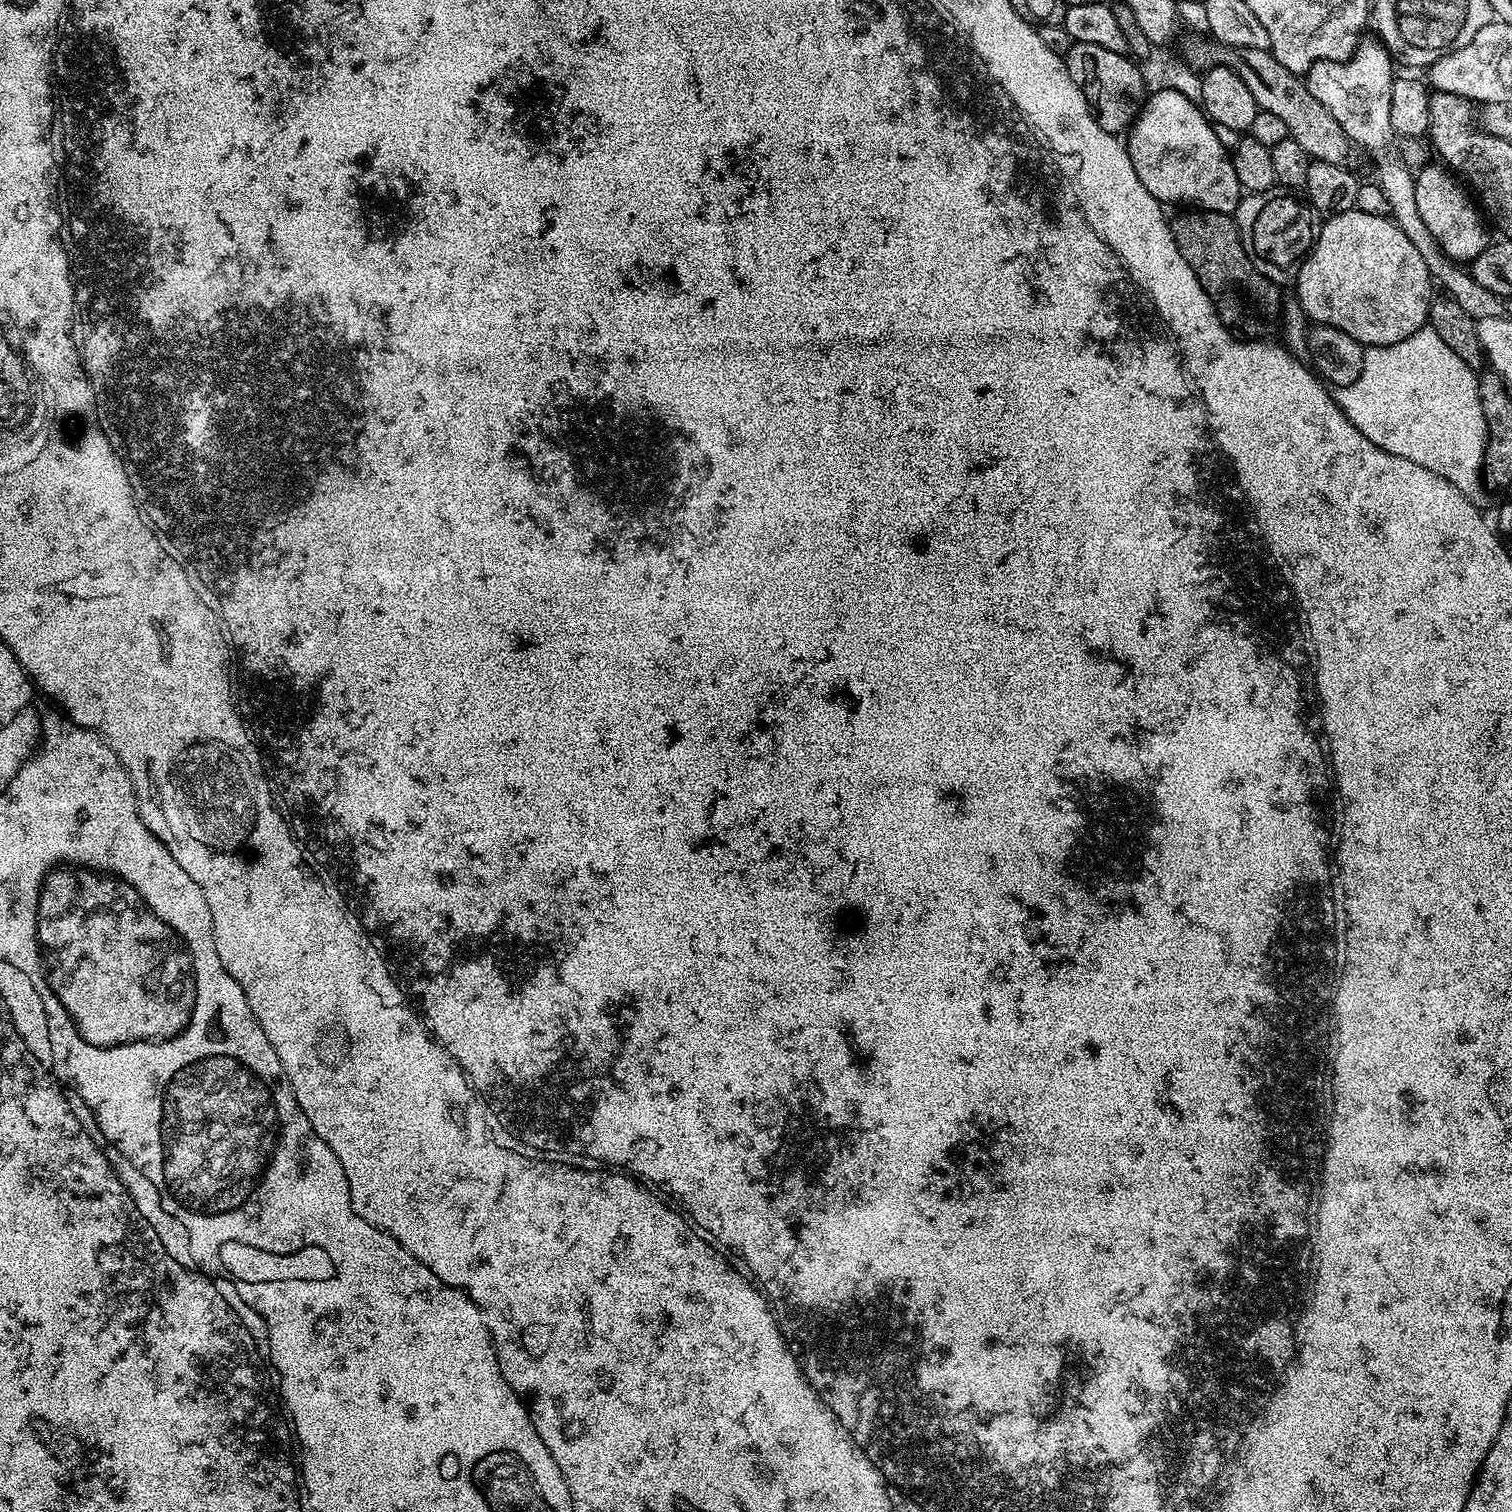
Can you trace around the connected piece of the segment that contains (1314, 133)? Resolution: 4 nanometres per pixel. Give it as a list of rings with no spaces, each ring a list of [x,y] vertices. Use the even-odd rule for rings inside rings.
[[[1205,38],[1190,41],[1184,56],[1183,59],[1196,70],[1234,70],[1234,74],[1238,74],[1238,78],[1246,82],[1250,94],[1254,94],[1257,109],[1274,114],[1280,121],[1286,122],[1286,130],[1291,140],[1298,142],[1298,146],[1302,146],[1302,150],[1306,150],[1306,154],[1313,160],[1331,164],[1349,163],[1348,159],[1351,158],[1352,152],[1354,153],[1352,139],[1345,134],[1342,126],[1338,126],[1338,122],[1334,122],[1334,114],[1330,114],[1330,110],[1326,110],[1326,106],[1322,106],[1322,102],[1318,102],[1314,94],[1310,94],[1307,83],[1297,73],[1286,70],[1282,62],[1273,58],[1271,51],[1231,48],[1217,40]]]

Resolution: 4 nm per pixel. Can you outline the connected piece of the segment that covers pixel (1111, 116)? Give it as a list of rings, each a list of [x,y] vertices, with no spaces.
[[[1075,42],[1070,46],[1066,63],[1070,70],[1070,78],[1078,82],[1098,126],[1113,134],[1127,133],[1139,116],[1146,99],[1144,76],[1136,65],[1139,63],[1125,54],[1114,54],[1114,50],[1102,50],[1102,46]]]

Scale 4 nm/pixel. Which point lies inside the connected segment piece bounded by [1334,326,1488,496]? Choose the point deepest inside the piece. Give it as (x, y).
(1416, 399)

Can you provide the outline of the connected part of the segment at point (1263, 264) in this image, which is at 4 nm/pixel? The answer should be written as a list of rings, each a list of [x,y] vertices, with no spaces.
[[[1288,190],[1249,192],[1241,195],[1234,219],[1246,258],[1254,262],[1254,270],[1277,286],[1291,285],[1300,272],[1304,260],[1311,252],[1318,231],[1317,221],[1312,221],[1314,209],[1311,204],[1300,200],[1299,195]]]

